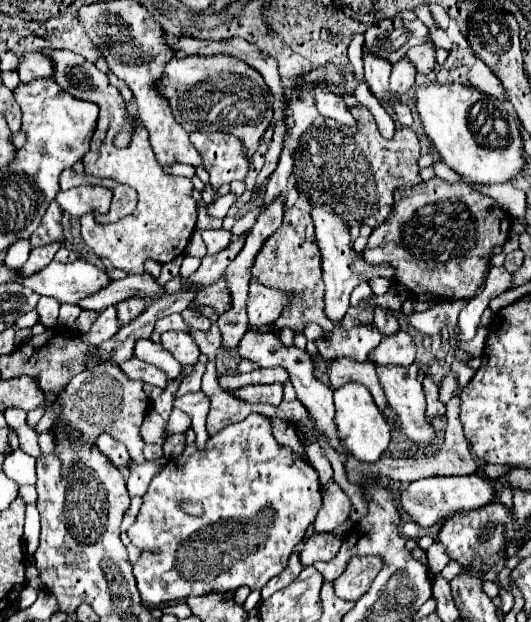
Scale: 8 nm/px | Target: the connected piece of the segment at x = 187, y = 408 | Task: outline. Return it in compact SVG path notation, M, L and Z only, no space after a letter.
M202 391L184 395L184 397L176 397L176 401L174 401L174 407L182 409L192 419L192 429L196 433L198 449L204 449L204 445L208 441L208 431L206 431L208 405L210 405L210 401L208 401L208 397Z

